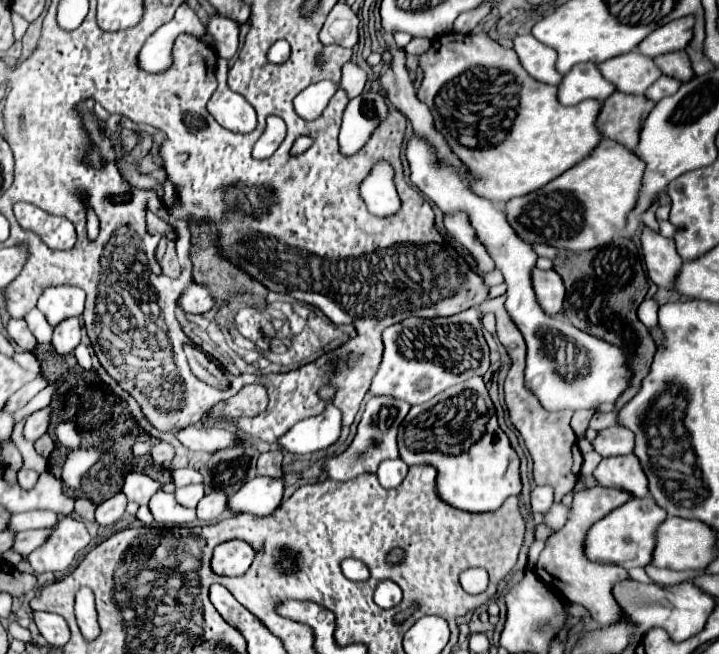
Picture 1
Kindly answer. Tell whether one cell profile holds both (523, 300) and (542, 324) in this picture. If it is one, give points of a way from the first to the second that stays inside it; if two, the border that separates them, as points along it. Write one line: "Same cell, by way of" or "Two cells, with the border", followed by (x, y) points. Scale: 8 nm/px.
Same cell, by way of (529, 317)

